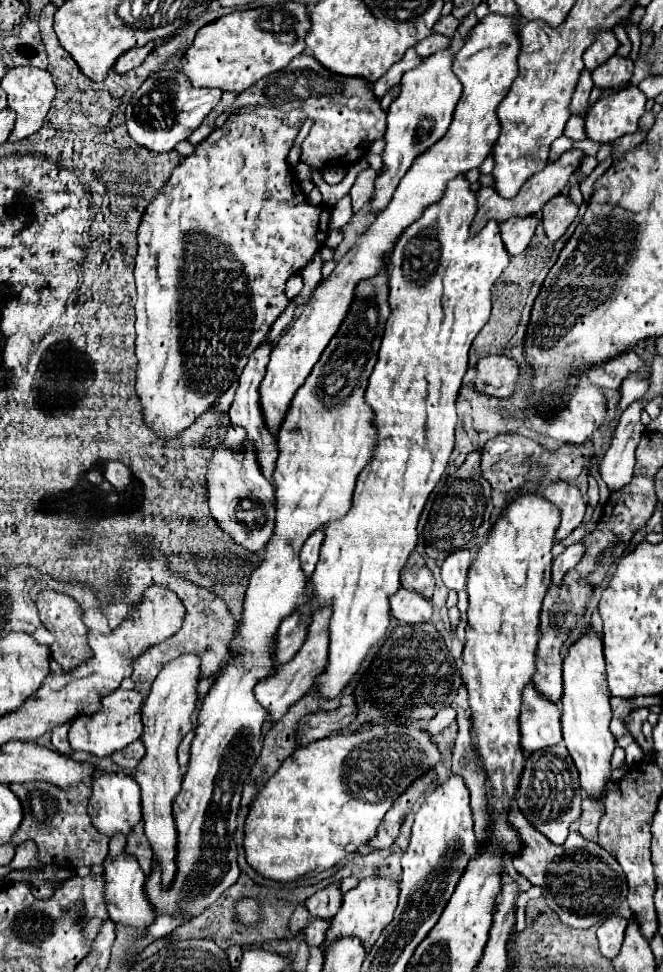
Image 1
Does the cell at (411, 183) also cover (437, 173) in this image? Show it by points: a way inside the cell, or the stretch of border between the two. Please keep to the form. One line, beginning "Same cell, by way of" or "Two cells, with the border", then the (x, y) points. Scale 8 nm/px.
Same cell, by way of (424, 180)

